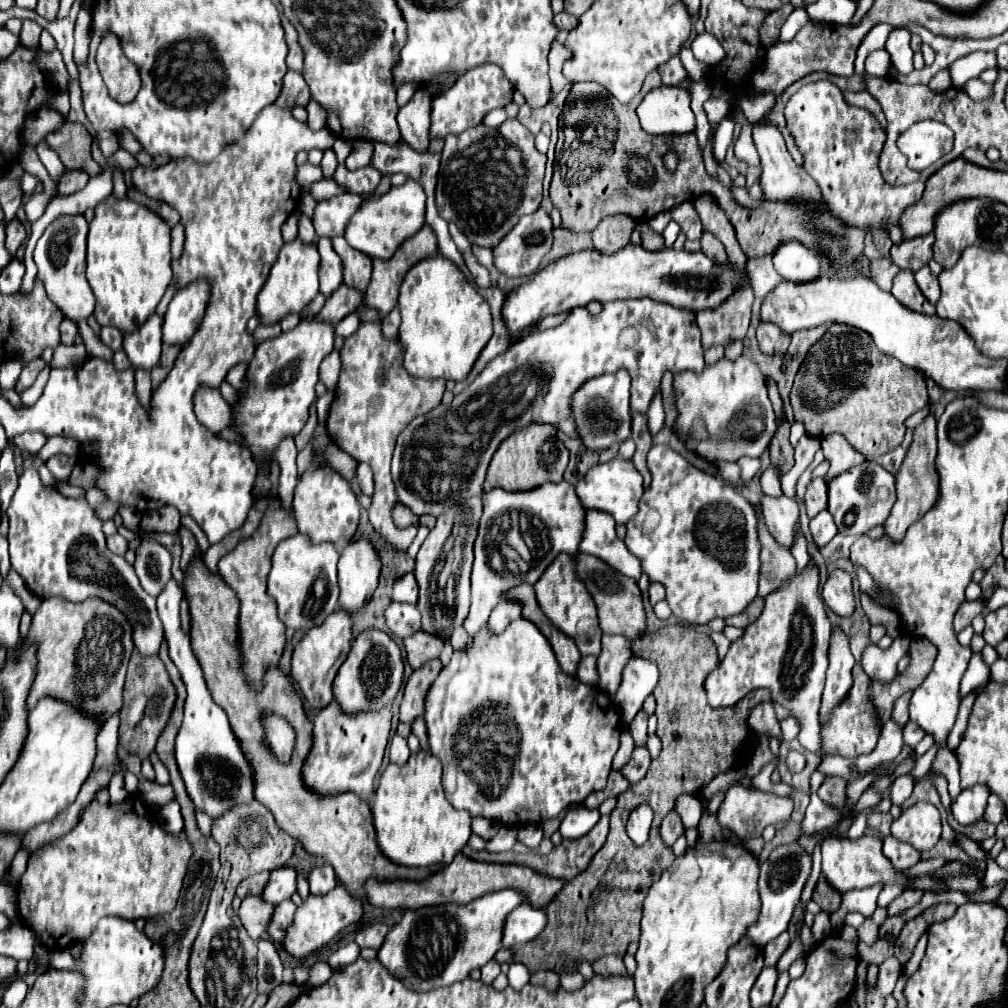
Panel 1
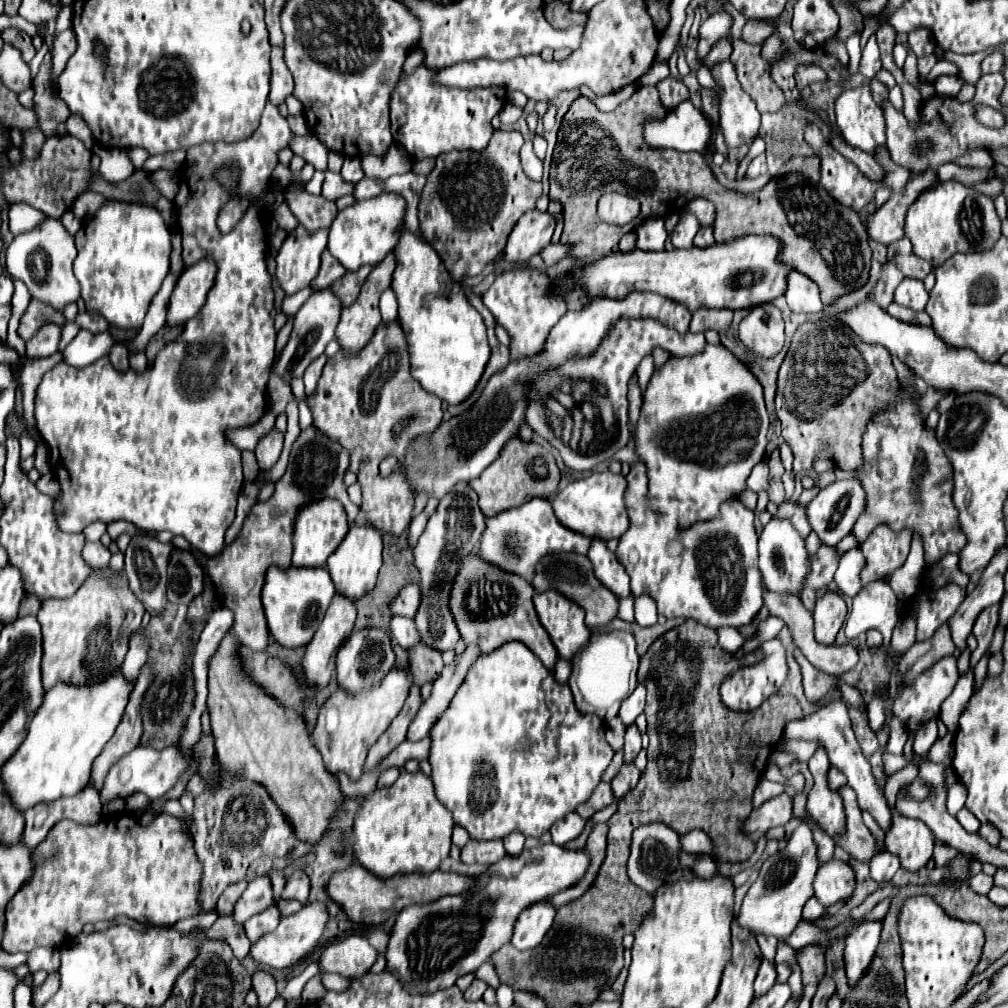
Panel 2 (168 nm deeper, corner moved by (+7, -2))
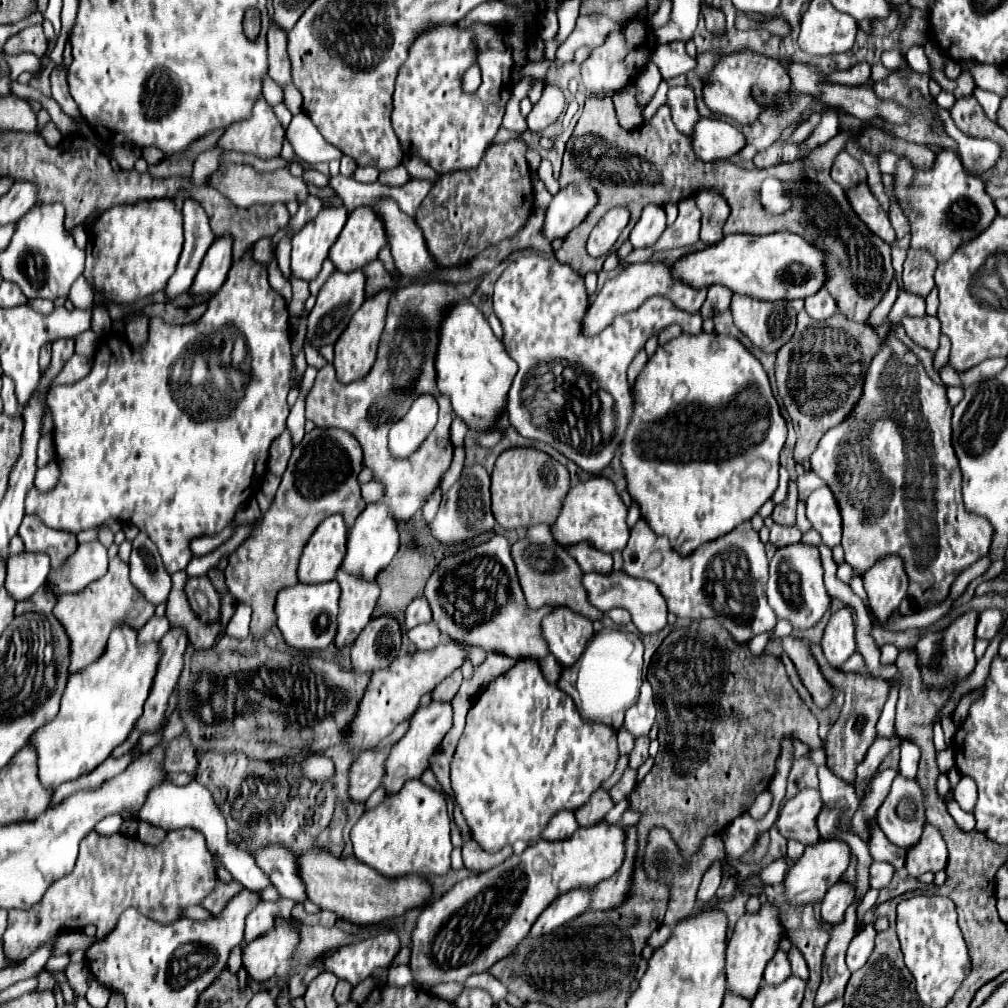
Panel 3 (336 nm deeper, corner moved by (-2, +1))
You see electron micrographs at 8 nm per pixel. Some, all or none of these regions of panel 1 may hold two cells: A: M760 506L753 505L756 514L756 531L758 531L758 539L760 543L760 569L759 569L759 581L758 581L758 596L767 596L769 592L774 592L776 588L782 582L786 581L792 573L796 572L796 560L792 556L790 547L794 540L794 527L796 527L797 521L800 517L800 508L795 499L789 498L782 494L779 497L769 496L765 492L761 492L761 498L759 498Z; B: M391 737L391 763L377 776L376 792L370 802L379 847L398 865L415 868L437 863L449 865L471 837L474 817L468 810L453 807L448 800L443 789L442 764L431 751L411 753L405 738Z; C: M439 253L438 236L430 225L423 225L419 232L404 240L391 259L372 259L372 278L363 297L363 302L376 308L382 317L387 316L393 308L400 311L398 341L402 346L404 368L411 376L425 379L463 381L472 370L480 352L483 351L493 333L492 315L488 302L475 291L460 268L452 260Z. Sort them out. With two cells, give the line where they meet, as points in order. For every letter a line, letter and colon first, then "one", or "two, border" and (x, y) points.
A: two, border (760, 506), (762, 518), (768, 531), (782, 545), (789, 548)
B: two, border (412, 753), (408, 756), (405, 763), (391, 763)
C: two, border (437, 253), (420, 259), (404, 274), (397, 293), (397, 305)

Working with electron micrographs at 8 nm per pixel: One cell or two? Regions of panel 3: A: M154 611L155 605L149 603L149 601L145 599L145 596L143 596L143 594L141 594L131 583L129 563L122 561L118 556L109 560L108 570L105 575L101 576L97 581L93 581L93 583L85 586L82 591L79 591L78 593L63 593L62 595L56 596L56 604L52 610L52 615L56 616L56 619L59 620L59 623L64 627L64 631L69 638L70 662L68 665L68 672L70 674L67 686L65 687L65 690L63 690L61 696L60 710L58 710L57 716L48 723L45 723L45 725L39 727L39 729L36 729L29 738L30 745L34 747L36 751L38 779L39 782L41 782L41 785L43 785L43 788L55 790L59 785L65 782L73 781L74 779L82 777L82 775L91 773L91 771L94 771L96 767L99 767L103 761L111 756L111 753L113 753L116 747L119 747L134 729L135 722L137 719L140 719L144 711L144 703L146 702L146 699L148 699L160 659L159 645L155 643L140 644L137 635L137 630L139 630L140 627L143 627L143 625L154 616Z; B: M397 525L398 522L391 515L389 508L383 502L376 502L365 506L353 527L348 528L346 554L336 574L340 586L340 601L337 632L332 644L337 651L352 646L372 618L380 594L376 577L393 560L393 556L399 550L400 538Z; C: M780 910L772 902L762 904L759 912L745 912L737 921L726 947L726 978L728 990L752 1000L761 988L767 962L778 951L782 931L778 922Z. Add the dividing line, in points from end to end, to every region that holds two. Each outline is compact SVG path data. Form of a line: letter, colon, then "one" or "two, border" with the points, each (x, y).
A: two, border (136, 630), (127, 625), (118, 626), (108, 637), (102, 655), (90, 665), (70, 674)
B: two, border (340, 570), (361, 578), (375, 580)
C: one

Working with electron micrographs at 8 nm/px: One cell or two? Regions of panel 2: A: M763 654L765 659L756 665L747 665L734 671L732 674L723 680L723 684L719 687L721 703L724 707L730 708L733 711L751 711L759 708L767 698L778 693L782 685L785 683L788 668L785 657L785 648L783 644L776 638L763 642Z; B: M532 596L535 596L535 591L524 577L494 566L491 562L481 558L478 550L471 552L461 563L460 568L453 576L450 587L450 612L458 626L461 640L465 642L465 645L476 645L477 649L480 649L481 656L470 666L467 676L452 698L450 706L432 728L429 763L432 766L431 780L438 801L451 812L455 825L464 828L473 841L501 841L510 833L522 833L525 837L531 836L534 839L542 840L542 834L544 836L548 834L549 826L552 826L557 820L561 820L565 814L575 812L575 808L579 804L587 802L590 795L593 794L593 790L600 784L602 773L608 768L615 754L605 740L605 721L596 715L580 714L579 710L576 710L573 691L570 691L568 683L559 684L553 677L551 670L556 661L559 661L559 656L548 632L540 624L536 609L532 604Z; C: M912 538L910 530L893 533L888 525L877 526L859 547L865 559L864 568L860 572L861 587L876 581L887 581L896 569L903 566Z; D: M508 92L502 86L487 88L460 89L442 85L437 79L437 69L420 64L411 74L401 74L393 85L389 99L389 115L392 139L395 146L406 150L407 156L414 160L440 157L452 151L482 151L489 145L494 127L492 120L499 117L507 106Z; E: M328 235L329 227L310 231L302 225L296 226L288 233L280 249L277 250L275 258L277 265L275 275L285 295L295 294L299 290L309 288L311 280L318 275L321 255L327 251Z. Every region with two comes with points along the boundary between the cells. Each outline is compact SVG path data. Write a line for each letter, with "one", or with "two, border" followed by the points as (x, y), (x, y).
A: one
B: two, border (481, 655), (489, 653), (508, 641), (517, 640), (521, 641), (550, 670)
C: one
D: one
E: one

